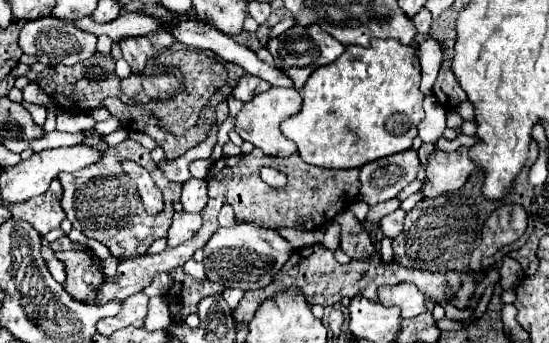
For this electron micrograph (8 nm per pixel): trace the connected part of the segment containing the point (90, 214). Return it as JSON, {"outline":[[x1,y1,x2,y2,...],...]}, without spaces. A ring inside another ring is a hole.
{"outline":[[95,130,88,131,86,139,82,144,88,144,102,151,100,160,92,167,84,167,78,169,74,173,60,173,58,179,62,183,64,189,64,197,62,197,62,209,66,213,66,217,72,221,72,227,82,231,86,237,96,239,100,243,104,243,112,255,120,257,120,259,132,259,142,255,152,241,166,237,168,227,174,215,174,201,180,201,180,191,182,191,182,183,170,183,158,169,156,163,150,159,150,151,146,147,142,147,140,143,126,139,120,145,110,147,102,139,102,135],[118,159,132,159,138,165,142,165,152,179,156,182,156,187,163,193,164,208,162,213,158,213,156,217,146,215,142,199,136,191,136,185,130,185,128,175,120,169]]}

